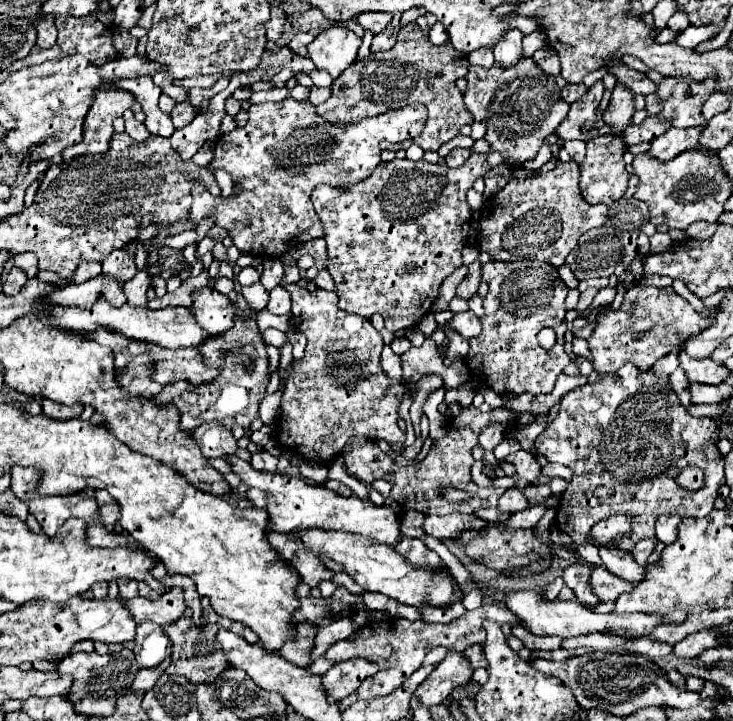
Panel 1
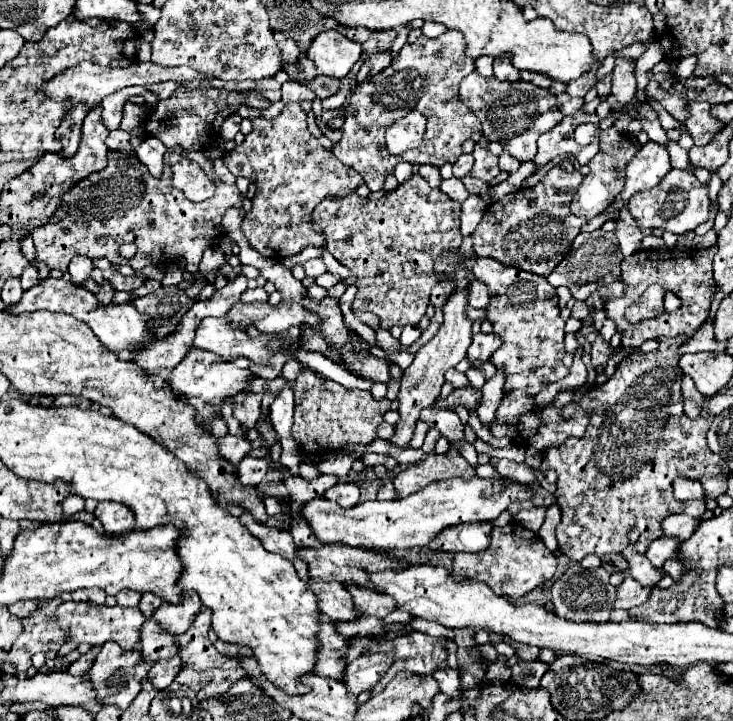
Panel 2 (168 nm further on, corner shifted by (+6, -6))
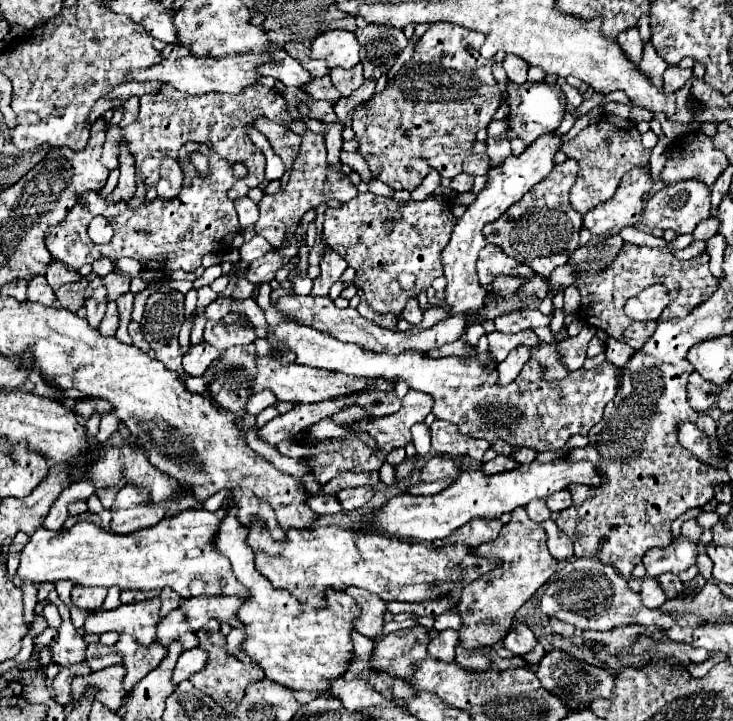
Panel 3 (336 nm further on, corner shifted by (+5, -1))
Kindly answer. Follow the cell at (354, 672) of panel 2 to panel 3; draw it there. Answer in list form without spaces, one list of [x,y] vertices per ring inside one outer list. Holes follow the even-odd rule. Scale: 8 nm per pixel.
[[[412,626],[384,636],[374,650],[372,666],[400,678],[410,678],[416,670],[416,662],[428,656],[426,646],[430,642],[428,630],[422,626]]]

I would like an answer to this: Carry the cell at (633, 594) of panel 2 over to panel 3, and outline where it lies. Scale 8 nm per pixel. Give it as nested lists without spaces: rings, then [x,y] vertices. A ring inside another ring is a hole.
[[[648,576],[642,580],[640,596],[642,596],[642,604],[648,606],[648,608],[660,608],[660,606],[668,600],[668,596],[666,596],[664,590],[660,588],[658,580],[648,578]]]

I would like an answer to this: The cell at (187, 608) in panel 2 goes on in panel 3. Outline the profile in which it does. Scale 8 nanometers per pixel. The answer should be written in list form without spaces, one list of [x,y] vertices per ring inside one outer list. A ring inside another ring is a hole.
[[[210,596],[210,598],[188,598],[182,600],[180,610],[186,614],[186,620],[192,624],[192,630],[200,630],[208,620],[226,622],[232,628],[240,628],[236,610],[244,604],[244,598],[238,596]]]

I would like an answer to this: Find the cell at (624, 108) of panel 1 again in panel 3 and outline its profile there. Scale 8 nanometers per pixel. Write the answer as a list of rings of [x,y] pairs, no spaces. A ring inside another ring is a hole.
[[[632,26],[632,30],[624,30],[616,40],[622,46],[622,50],[628,54],[628,58],[634,64],[638,64],[642,58],[642,38],[638,32],[638,26]]]

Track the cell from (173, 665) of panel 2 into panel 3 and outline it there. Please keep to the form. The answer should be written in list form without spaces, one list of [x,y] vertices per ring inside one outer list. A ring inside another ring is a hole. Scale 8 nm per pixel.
[[[190,648],[190,650],[184,650],[182,656],[178,658],[178,664],[174,668],[174,684],[180,684],[184,680],[188,680],[192,674],[204,670],[208,662],[208,652],[202,650],[202,648]]]

